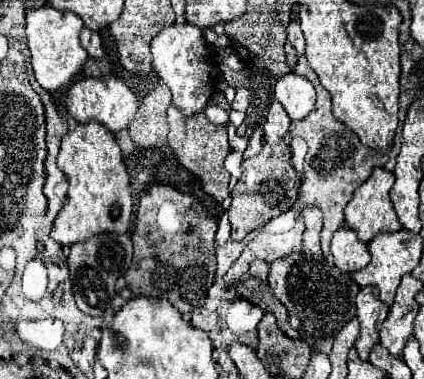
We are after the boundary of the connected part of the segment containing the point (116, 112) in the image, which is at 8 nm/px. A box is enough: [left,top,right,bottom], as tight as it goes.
[66,77,138,133]

